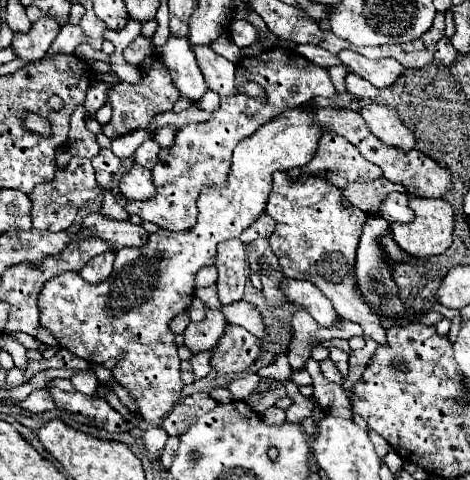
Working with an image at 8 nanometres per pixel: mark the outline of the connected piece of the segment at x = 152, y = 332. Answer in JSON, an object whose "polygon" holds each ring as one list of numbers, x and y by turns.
{"polygon":[[307,101,283,111,235,147,227,187,205,187,199,195,199,219,195,227,181,233,159,229,149,237,145,247,117,251,111,277,99,285,85,283,75,271,65,271,41,289,41,327,49,329,61,347,87,363,103,365,105,359,117,359,111,373,137,401,147,423,159,425,183,389,179,373,181,359,173,341,175,335,169,331,169,321,191,305,195,275,201,267,215,265,217,243,241,235,263,213,273,173,303,167,313,159,317,143,325,133,323,127,313,123,313,107]]}

